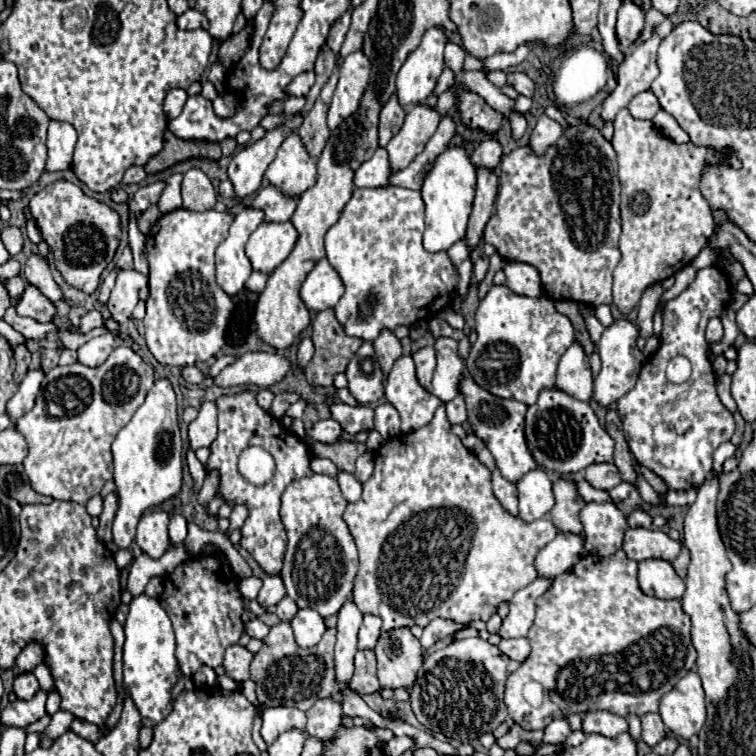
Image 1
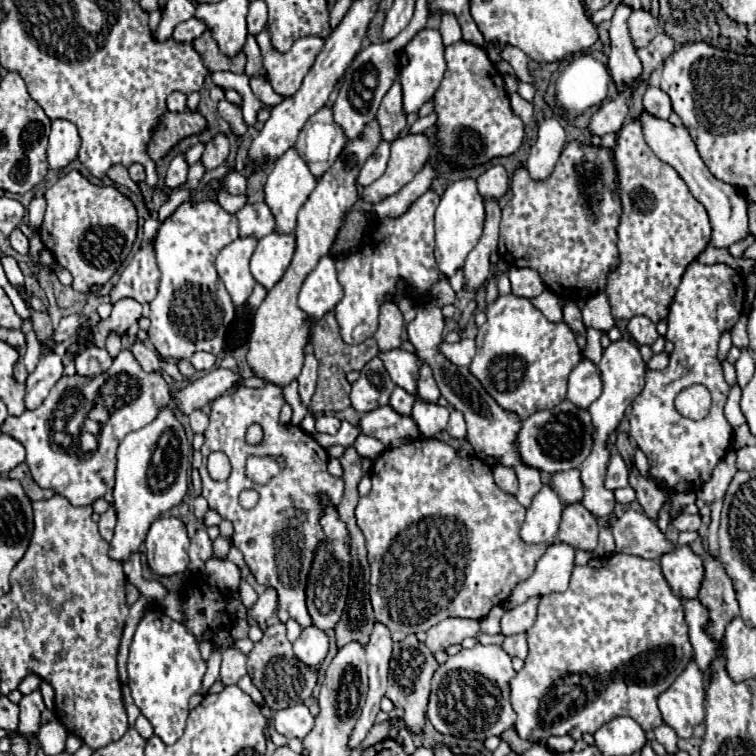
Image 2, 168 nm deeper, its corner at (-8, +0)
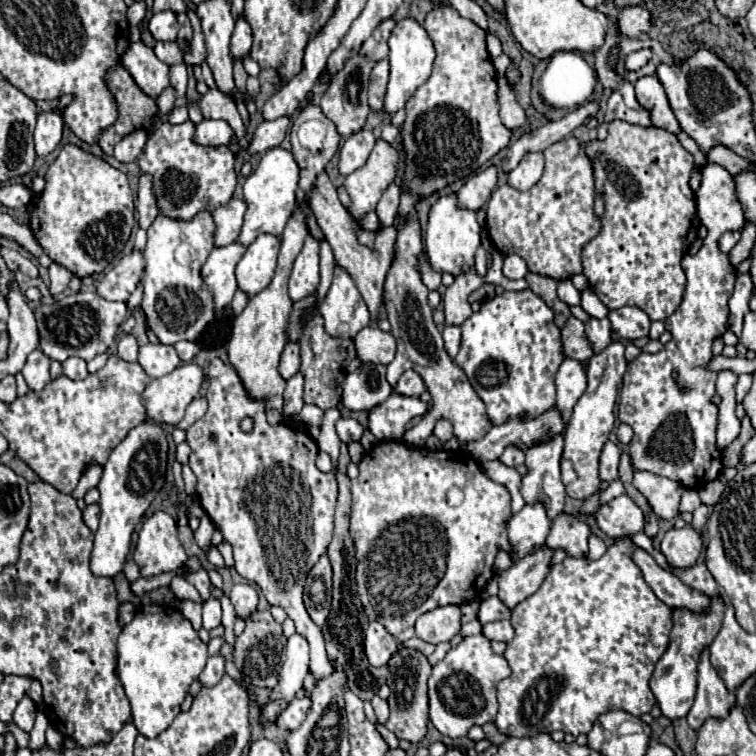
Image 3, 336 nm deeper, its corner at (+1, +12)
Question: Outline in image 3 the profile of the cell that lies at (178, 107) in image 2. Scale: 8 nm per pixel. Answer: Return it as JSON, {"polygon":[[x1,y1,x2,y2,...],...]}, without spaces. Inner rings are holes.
{"polygon":[[144,42,130,44,122,56,122,66,130,72,134,82,152,98,170,86,170,68,160,62,150,46]]}

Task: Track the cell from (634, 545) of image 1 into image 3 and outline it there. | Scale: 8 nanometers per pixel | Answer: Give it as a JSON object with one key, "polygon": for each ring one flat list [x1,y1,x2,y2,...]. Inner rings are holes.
{"polygon":[[626,494,614,498,596,512,596,524,608,538,638,534,644,530,644,514]]}

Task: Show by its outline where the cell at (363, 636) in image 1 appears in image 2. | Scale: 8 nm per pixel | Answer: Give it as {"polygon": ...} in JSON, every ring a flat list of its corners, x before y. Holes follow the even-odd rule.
{"polygon":[[375,624,371,640,367,644,367,664,369,664,369,692,365,700,363,714,355,726,355,732,351,734,351,748,357,748,371,726,375,724,375,716,381,710,381,698,385,696,387,688,387,672,389,672,389,662,391,662,391,652,393,652,393,642,389,628,383,624]]}

